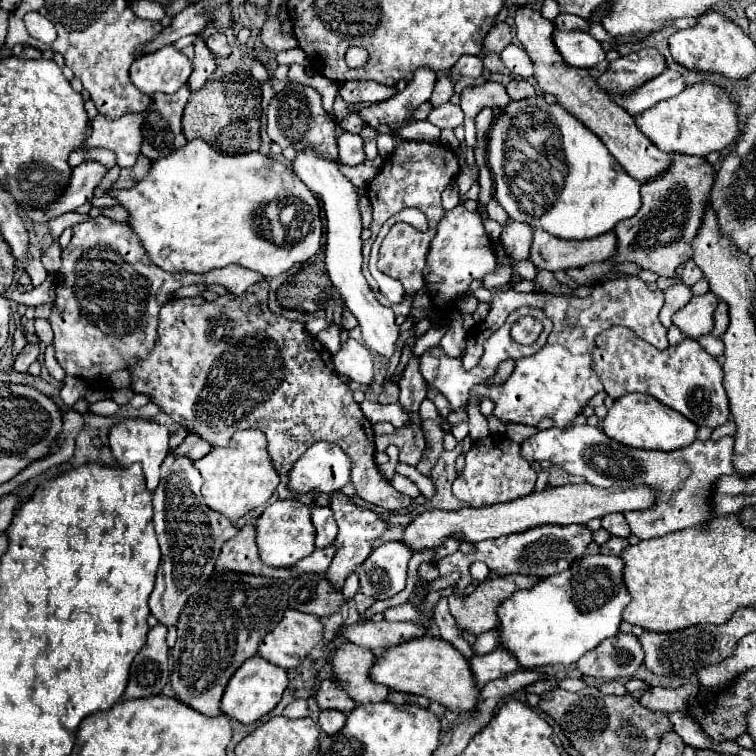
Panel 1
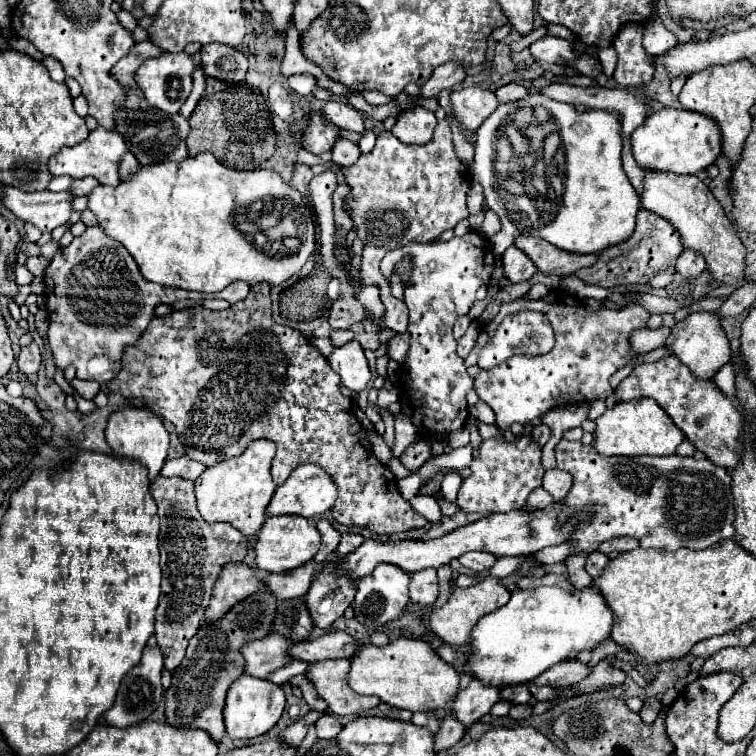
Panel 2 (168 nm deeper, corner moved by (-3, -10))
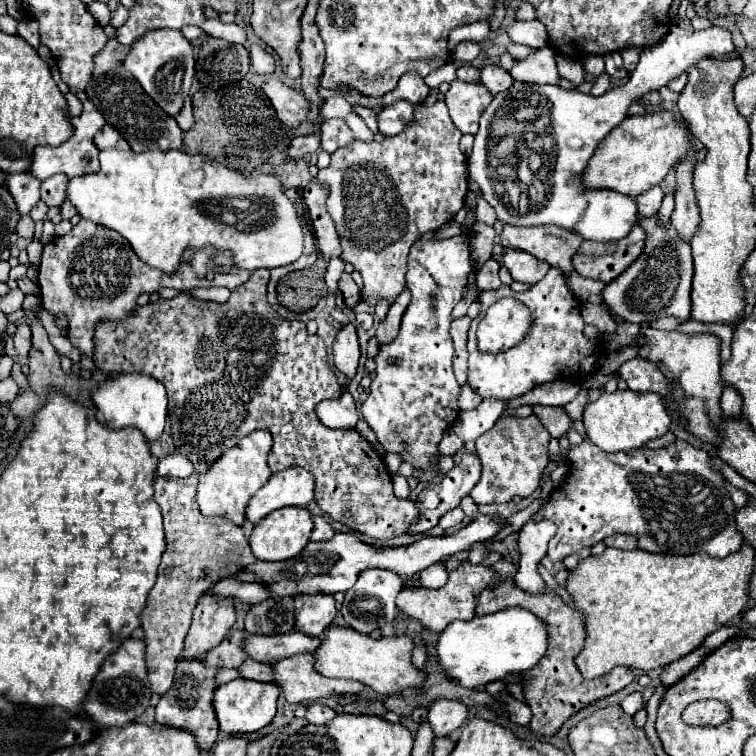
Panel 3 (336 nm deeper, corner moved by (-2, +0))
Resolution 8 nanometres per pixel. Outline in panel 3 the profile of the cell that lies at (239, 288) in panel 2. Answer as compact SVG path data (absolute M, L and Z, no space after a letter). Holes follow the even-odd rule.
M81 220L73 230L65 236L55 236L43 248L41 270L37 276L37 284L41 290L43 308L53 316L63 314L69 322L67 338L79 348L81 356L93 358L93 334L99 322L117 322L125 316L133 314L137 306L137 298L147 292L153 294L159 288L211 288L225 286L229 290L239 288L247 282L249 272L237 270L227 254L215 254L211 248L201 248L197 252L185 250L181 256L181 268L177 274L167 276L161 270L149 268L139 256L133 252L131 244L115 230L93 224L89 220ZM207 272L215 272L215 280L207 278Z

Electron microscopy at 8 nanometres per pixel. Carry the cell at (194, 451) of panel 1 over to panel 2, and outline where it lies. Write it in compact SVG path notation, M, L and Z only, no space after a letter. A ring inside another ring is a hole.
M180 456L176 460L168 460L160 474L166 478L178 476L178 478L186 478L186 480L196 480L204 470L206 470L206 466L202 466L200 462L194 462L188 456Z

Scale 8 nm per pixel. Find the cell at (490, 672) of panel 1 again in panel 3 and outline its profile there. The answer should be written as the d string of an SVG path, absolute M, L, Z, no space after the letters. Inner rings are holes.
M441 698L431 704L427 722L435 730L435 736L447 736L459 726L463 726L467 722L467 716L469 716L469 708L461 700Z

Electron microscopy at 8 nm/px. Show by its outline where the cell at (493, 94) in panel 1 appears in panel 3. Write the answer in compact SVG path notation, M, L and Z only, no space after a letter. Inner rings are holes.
M453 80L445 92L445 104L449 116L462 134L477 134L479 118L491 104L493 94L483 84L467 84Z

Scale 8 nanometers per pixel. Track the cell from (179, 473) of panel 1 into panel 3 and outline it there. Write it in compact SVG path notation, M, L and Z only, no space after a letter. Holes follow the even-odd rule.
M197 474L187 478L155 478L155 500L161 506L165 522L167 550L161 558L159 578L147 598L147 608L141 614L147 644L147 668L153 692L163 696L175 676L175 664L181 656L181 648L191 624L193 608L199 598L225 576L235 576L255 562L249 540L241 526L229 520L205 518L195 502Z

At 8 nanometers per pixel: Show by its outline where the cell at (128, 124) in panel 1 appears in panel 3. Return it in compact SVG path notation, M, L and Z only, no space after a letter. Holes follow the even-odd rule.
M70 88L70 92L73 92L78 98L81 98L81 102L83 102L83 114L81 116L77 116L77 118L73 118L71 122L73 122L73 126L75 126L75 132L73 132L73 136L67 140L67 142L63 142L63 144L59 144L59 146L55 146L55 148L47 148L47 146L39 146L37 150L35 150L35 154L33 154L33 164L31 164L31 174L33 176L37 176L39 180L45 180L45 178L49 178L49 176L53 176L53 174L67 174L67 176L83 176L83 174L93 174L93 172L99 172L99 148L93 144L93 136L101 130L101 126L105 126L105 118L103 118L103 114L91 104L91 100L89 98L85 98L85 92L73 91Z

